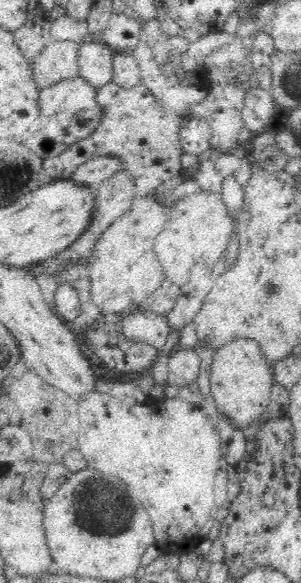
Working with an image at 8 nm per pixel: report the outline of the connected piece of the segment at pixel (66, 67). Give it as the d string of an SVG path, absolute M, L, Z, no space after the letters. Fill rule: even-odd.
M60 40L59 42L49 41L46 43L46 46L34 57L30 59L32 76L37 78L41 86L53 85L56 84L57 81L68 80L69 78L73 78L79 76L79 68L77 68L77 50L79 49L80 44L84 43L86 40L82 40L82 42L73 42L73 40Z

